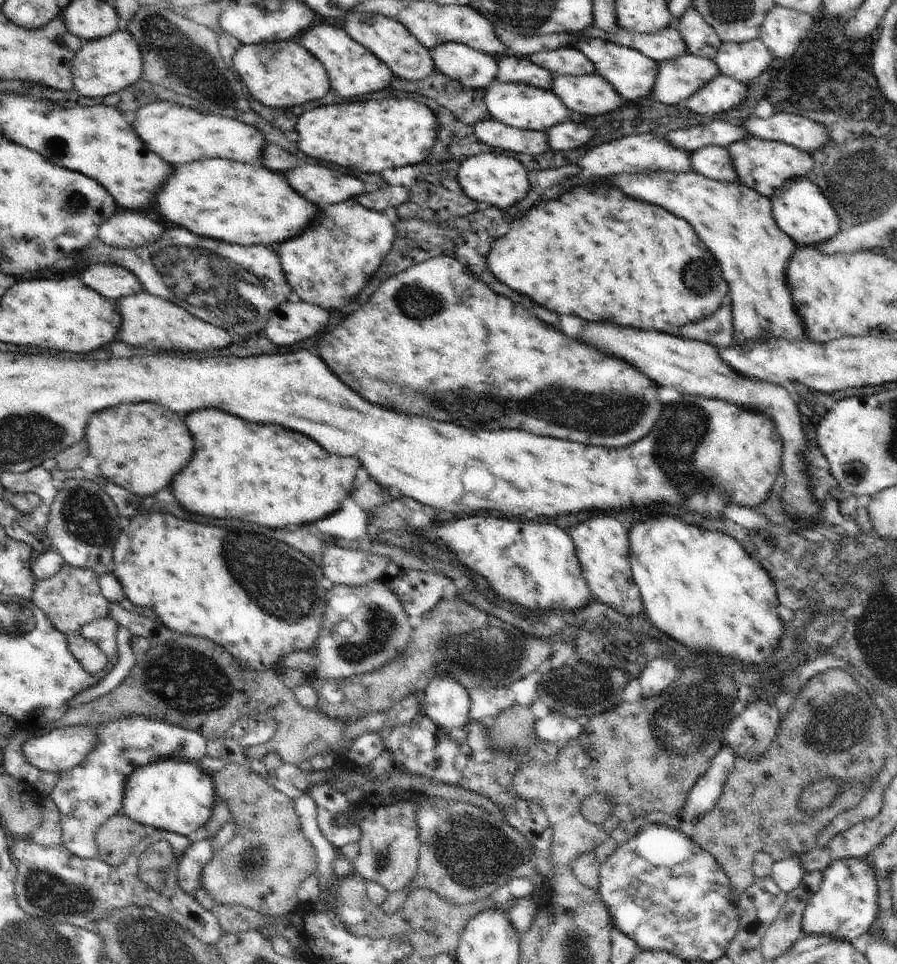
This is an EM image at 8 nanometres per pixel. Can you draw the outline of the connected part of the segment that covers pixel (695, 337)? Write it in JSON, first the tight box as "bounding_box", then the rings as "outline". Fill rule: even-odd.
{"bounding_box":[676,306,736,348],"outline":[[[720,306],[716,314],[681,326],[676,335],[691,341],[702,341],[716,348],[734,347],[736,342],[734,342],[732,324],[732,308]]]}

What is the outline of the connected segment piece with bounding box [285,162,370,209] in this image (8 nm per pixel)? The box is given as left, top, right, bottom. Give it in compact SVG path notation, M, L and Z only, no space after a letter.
M317 162L312 165L302 165L293 168L285 176L290 187L320 209L327 209L329 206L340 204L348 199L355 199L370 189L370 186L358 179L357 176L348 176L348 173L340 174L338 170L320 166Z

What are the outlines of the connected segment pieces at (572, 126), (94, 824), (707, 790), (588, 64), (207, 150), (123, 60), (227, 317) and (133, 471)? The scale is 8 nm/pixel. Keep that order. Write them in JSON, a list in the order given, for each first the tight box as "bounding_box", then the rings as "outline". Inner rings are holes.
[{"bounding_box":[546,120,598,152],"outline":[[[567,120],[549,128],[546,134],[552,152],[576,150],[598,136],[594,128]]]},{"bounding_box":[48,714,209,859],"outline":[[[140,714],[99,725],[96,730],[97,746],[80,765],[60,773],[56,786],[48,795],[59,810],[64,846],[83,859],[98,858],[96,833],[108,818],[121,812],[124,783],[128,776],[136,769],[164,759],[180,759],[198,764],[207,753],[209,743],[202,733]]]},{"bounding_box":[684,747,736,822],"outline":[[[722,747],[711,760],[708,770],[700,777],[688,793],[684,803],[684,818],[698,822],[699,817],[710,812],[718,802],[728,773],[732,770],[736,754],[729,747]]]},{"bounding_box":[524,47,596,76],"outline":[[[574,47],[544,51],[524,58],[536,66],[548,69],[553,74],[578,76],[596,73],[594,63],[583,52]]]},{"bounding_box":[133,101,268,167],"outline":[[[156,101],[143,106],[137,110],[133,125],[144,144],[173,167],[198,161],[203,162],[206,159],[228,159],[263,166],[264,148],[268,146],[263,140],[262,133],[254,126],[246,126],[246,123],[238,122],[236,119],[224,118],[224,116],[200,113],[196,109],[183,107],[172,101]]]},{"bounding_box":[71,26,143,98],"outline":[[[124,26],[107,37],[85,41],[76,51],[71,65],[74,89],[86,98],[116,94],[142,80],[143,75],[140,45]]]},{"bounding_box":[76,226,293,336],"outline":[[[166,226],[166,230],[157,241],[135,249],[115,249],[102,241],[94,241],[84,250],[80,250],[76,260],[78,266],[84,270],[88,266],[116,265],[132,271],[144,291],[173,302],[192,316],[202,318],[238,336],[250,336],[262,332],[268,322],[269,314],[282,303],[288,302],[288,296],[293,291],[284,276],[280,257],[274,247],[232,244],[200,236],[181,226]]]},{"bounding_box":[84,402,194,496],"outline":[[[152,402],[120,404],[92,414],[92,418],[88,418],[84,440],[90,444],[88,452],[98,460],[104,476],[142,496],[166,488],[174,474],[188,464],[194,452],[190,432],[180,414]]]}]

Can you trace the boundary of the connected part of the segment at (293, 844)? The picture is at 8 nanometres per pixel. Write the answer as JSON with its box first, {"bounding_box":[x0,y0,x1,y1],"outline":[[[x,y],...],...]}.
{"bounding_box":[201,764,317,915],"outline":[[[228,764],[213,774],[213,783],[219,801],[229,806],[237,831],[228,844],[214,852],[210,862],[203,868],[201,887],[206,889],[218,905],[238,905],[264,915],[285,915],[300,907],[298,887],[307,876],[317,872],[317,850],[301,829],[298,813],[293,800],[268,784],[248,765]]]}

